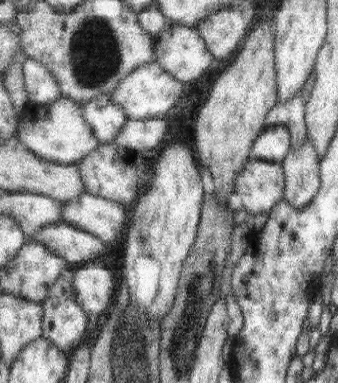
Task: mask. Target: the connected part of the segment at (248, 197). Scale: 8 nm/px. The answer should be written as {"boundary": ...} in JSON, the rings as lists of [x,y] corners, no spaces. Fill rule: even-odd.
{"boundary":[[[255,157],[247,163],[247,168],[241,173],[237,193],[243,198],[244,211],[248,211],[251,215],[263,212],[270,214],[282,200],[286,200],[287,187],[288,176],[282,162],[265,161]]]}

